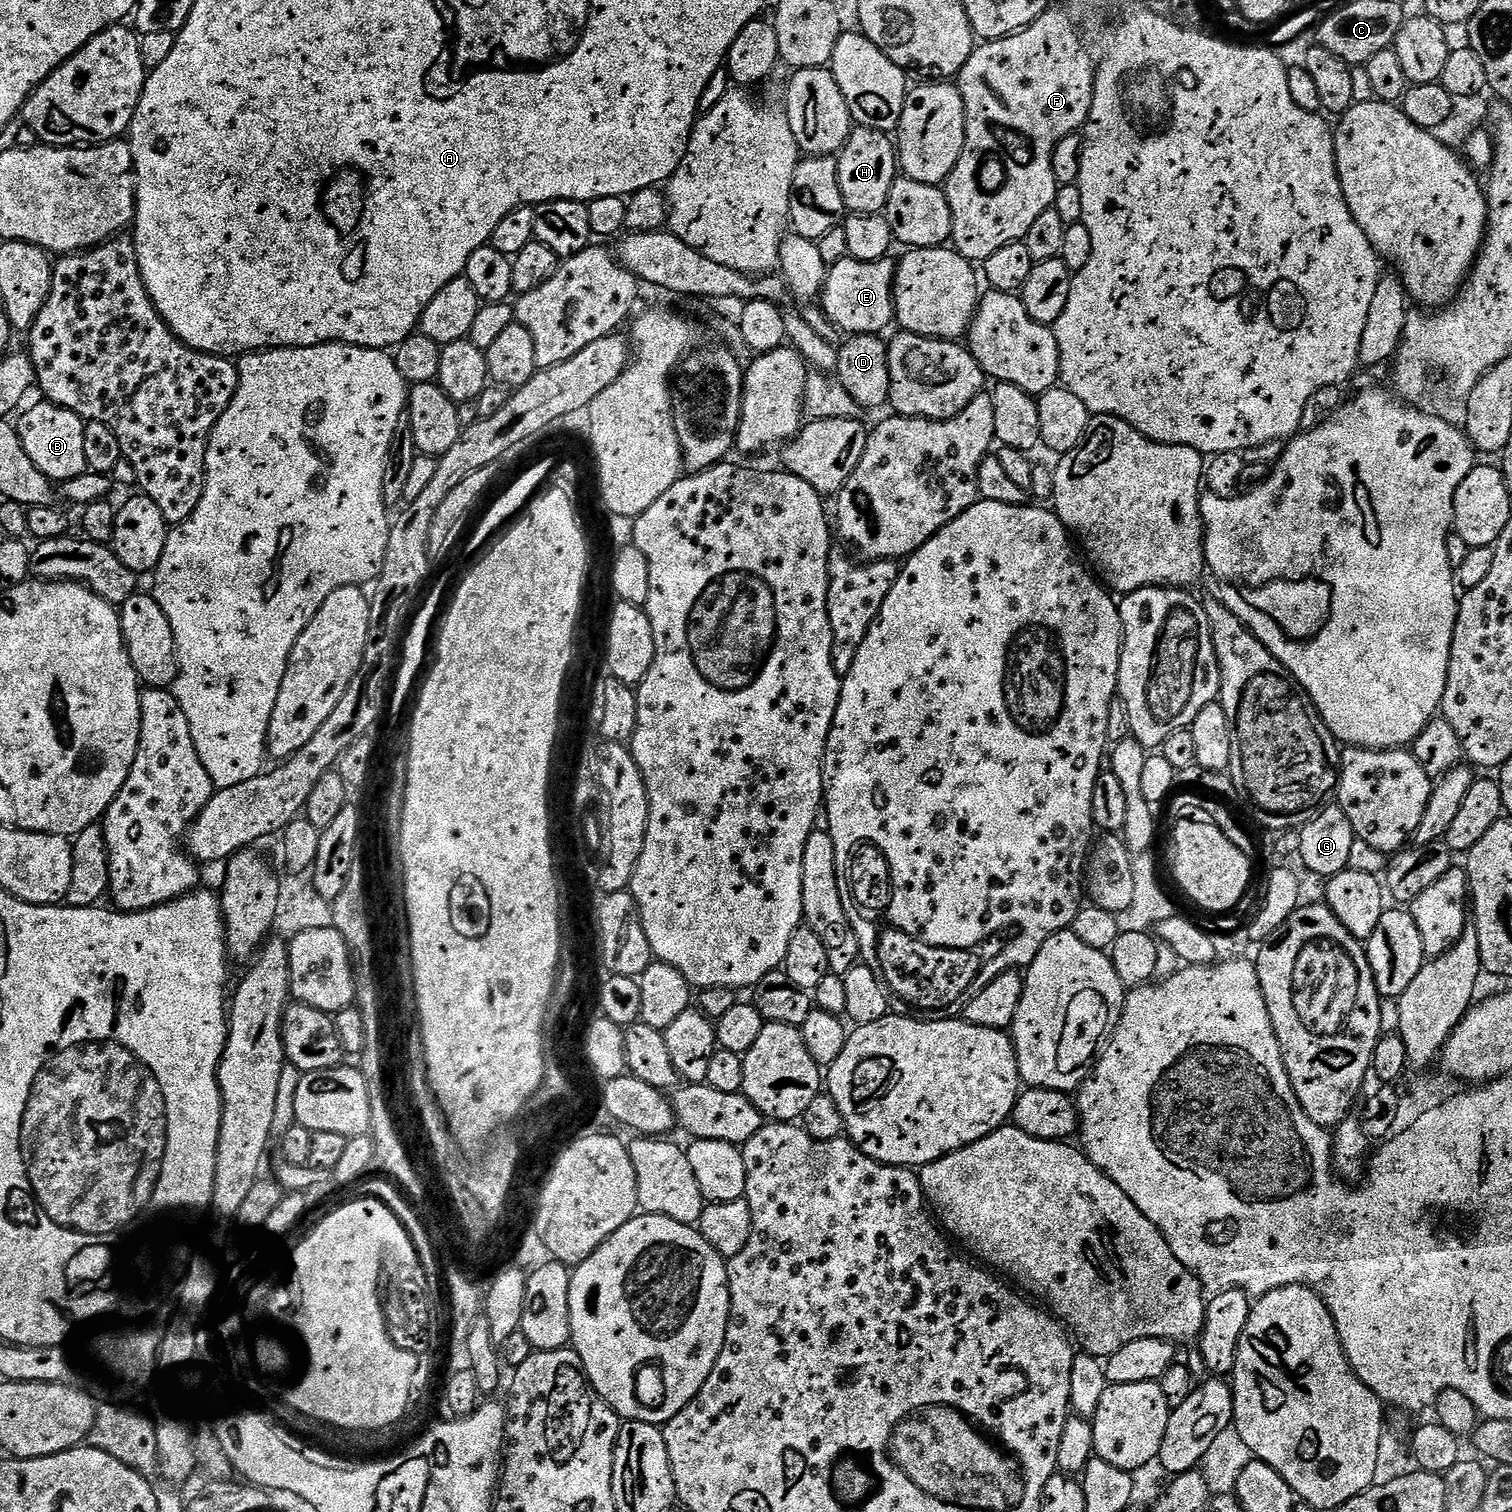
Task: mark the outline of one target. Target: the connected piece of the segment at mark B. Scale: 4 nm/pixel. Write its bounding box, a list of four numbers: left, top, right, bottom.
[15,403,88,482]

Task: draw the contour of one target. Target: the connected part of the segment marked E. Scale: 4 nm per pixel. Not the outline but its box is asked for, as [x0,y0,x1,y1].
[818,258,897,336]

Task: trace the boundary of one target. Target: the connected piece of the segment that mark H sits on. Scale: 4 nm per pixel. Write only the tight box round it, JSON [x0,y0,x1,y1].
[836,127,898,216]

